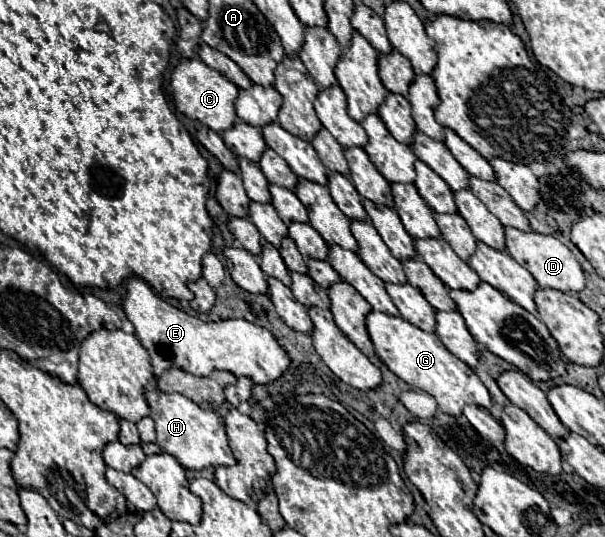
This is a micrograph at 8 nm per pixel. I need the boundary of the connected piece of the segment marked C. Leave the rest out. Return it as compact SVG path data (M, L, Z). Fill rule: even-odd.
M198 57L182 59L176 65L176 69L170 75L168 93L174 97L174 105L180 113L184 113L190 119L198 119L216 133L226 131L236 123L234 99L238 95L238 87L230 79L226 79L220 71L202 63Z

